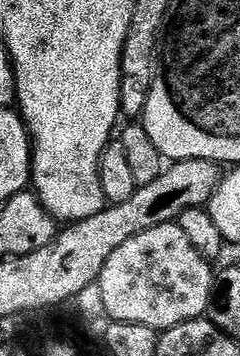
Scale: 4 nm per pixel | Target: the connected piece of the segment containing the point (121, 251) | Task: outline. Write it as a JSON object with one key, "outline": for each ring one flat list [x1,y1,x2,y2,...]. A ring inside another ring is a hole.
{"outline":[[167,222,126,240,122,248,114,248,110,260,106,260,106,268,102,268,98,285,102,288,104,313,111,321,138,323,163,332,207,315,213,277,213,263,204,258,198,248,194,248,194,244,190,244,186,232,182,232,179,224]]}

